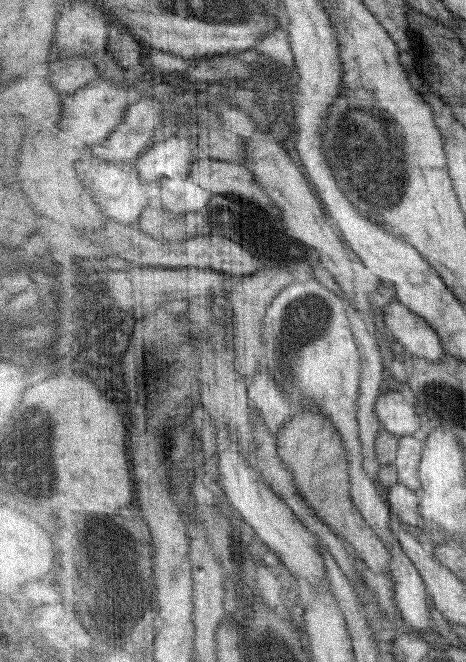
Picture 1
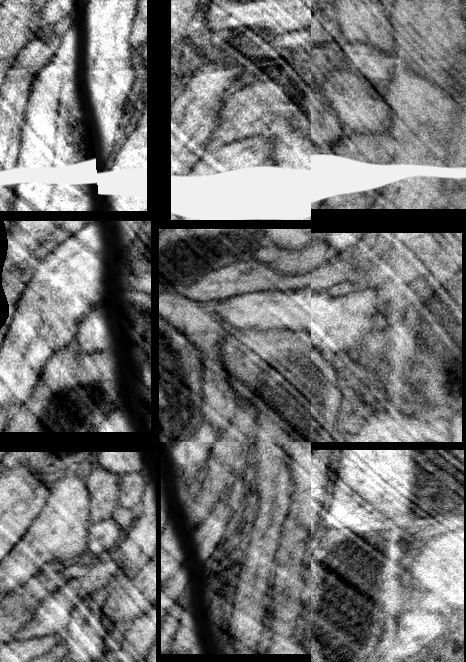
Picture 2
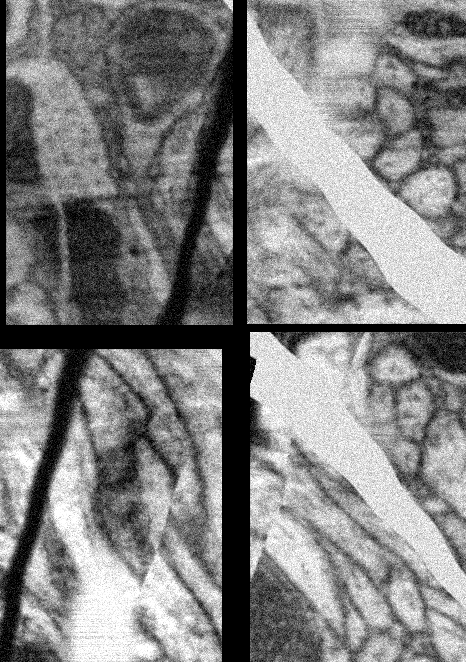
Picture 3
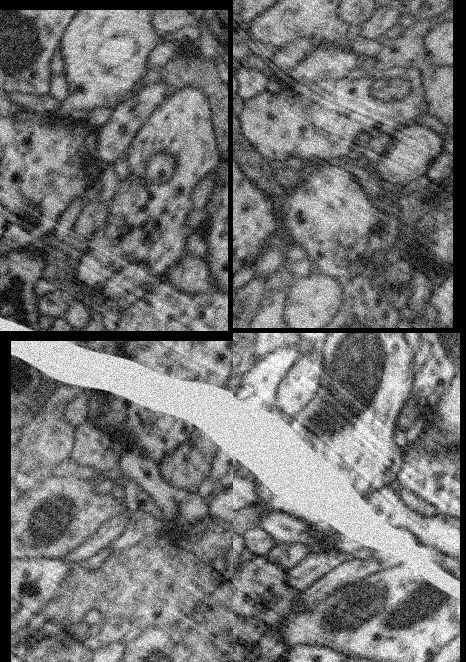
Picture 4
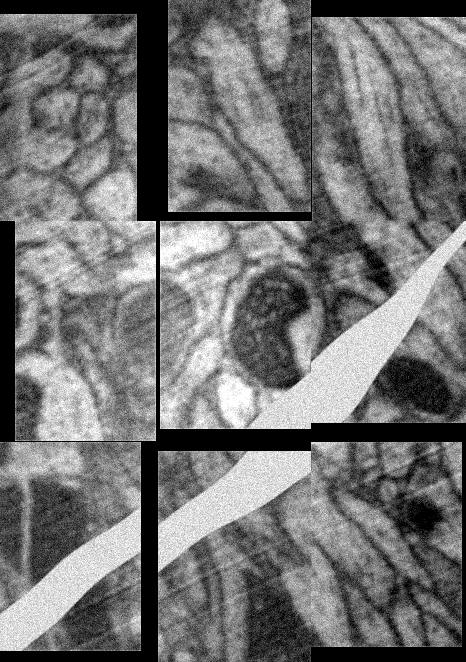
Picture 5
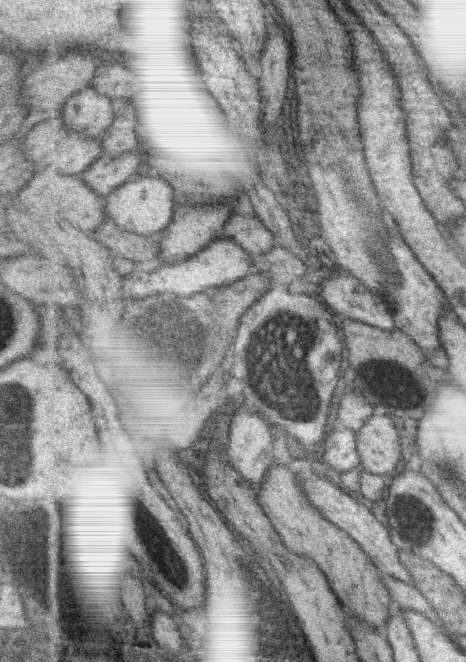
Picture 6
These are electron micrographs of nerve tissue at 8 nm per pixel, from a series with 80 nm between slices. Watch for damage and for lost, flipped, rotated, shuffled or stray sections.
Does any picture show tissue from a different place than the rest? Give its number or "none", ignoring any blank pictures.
4

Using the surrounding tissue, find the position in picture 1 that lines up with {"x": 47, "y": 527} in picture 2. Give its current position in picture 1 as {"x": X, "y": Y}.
{"x": 453, "y": 503}

